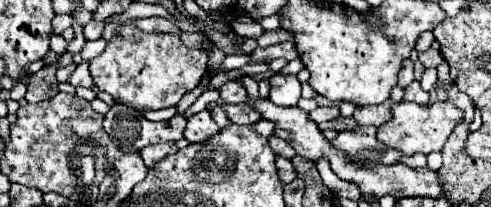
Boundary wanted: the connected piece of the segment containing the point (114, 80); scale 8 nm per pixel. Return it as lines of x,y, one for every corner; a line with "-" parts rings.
124,24
124,26
120,26
118,30
116,30
116,34
112,36
112,40
106,44
106,50
98,56
98,58
94,58
92,62
90,62
90,74
92,74
92,78
94,78
94,84
98,86
98,90
104,90
104,92
108,92
114,100
120,100
120,102
124,102
126,106
132,106
132,108
136,108
136,110
160,110
160,108
168,108
168,106
176,106
178,102
180,102
180,98
188,92
188,90
194,90
198,84
200,84
200,80
202,80
202,76
206,74
206,70
208,70
208,54
206,54
206,50
198,50
198,48
188,48
182,40
180,40
180,36
178,34
164,34
164,32
142,32
142,30
138,30
136,26
132,26
132,24

